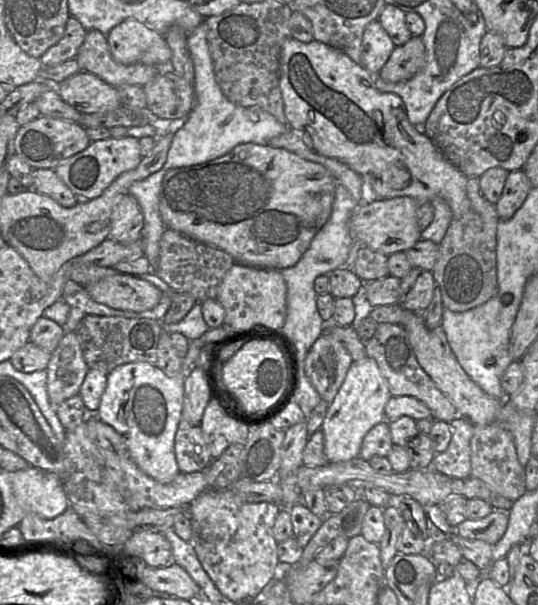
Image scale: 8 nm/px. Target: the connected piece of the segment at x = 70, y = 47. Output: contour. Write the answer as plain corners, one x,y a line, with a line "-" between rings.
70,16
61,40
39,58
43,67
56,66
69,59
74,59
84,42
86,33
81,23

